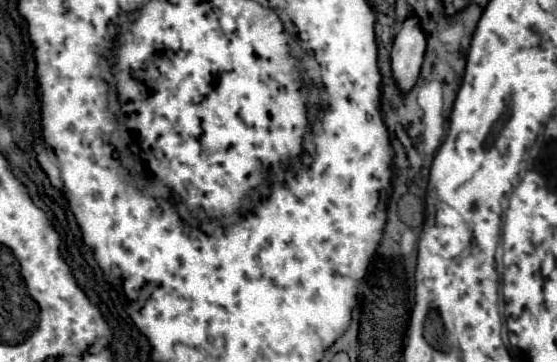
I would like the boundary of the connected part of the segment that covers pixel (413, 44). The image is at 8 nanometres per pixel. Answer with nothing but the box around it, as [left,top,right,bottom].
[391,16,427,90]

